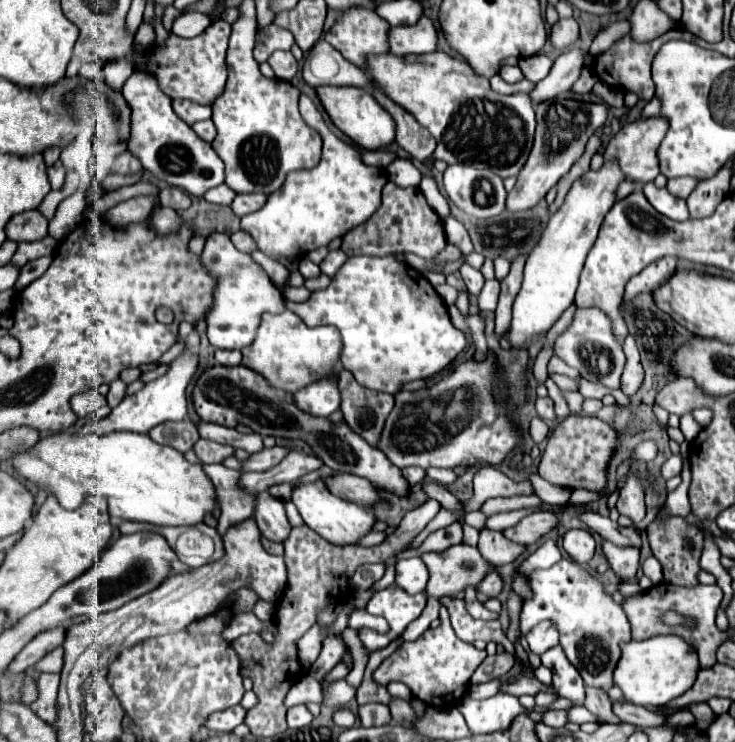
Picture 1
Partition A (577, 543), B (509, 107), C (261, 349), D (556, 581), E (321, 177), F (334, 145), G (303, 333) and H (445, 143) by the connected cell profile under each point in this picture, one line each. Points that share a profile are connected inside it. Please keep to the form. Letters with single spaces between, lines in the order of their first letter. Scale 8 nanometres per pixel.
A
B H
C G
D
E F

